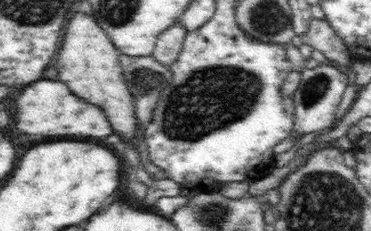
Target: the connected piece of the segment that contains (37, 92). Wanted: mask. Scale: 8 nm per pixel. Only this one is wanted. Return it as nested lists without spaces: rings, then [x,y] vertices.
[[[38,79],[28,84],[16,100],[16,124],[24,134],[36,136],[36,140],[48,140],[52,136],[74,138],[106,138],[111,134],[110,121],[98,105],[90,104],[70,92],[70,87],[60,80]]]

